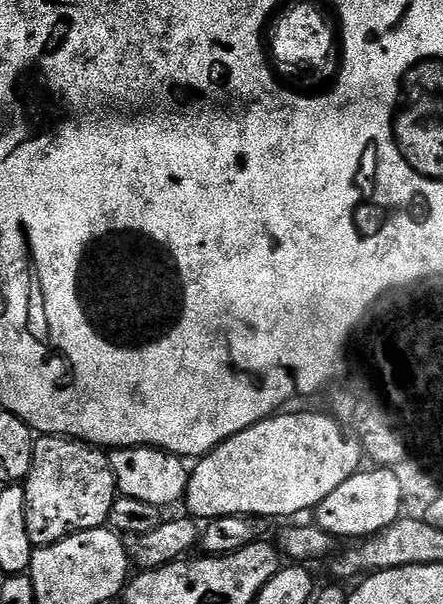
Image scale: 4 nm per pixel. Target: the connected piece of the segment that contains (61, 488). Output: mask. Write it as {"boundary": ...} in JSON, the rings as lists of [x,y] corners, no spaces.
{"boundary":[[[50,435],[40,436],[35,441],[23,490],[25,531],[29,531],[29,539],[35,547],[52,545],[86,529],[104,528],[117,496],[106,452],[73,437]]]}

